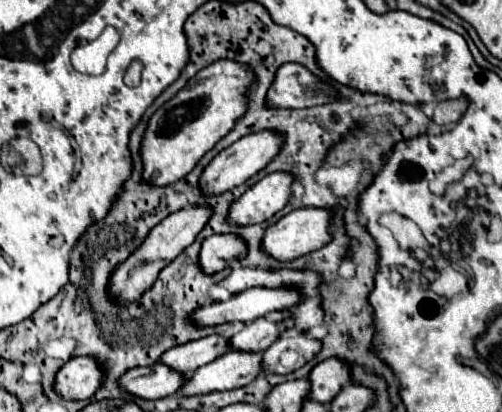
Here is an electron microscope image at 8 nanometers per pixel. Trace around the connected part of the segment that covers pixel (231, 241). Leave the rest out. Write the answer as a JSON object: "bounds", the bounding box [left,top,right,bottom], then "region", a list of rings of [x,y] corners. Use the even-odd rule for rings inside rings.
{"bounds":[199,233,247,273],"region":[[[235,233],[211,235],[203,241],[199,263],[205,273],[217,273],[233,263],[233,259],[243,259],[247,255],[247,243]]]}

